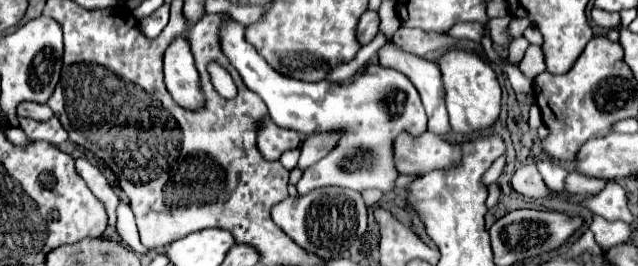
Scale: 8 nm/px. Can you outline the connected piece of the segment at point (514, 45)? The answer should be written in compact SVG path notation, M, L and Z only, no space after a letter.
M518 37L518 39L514 39L512 43L510 43L510 53L508 53L508 59L512 61L512 63L520 63L520 59L524 57L524 51L526 51L526 47L528 47L530 43L524 39L524 37Z

